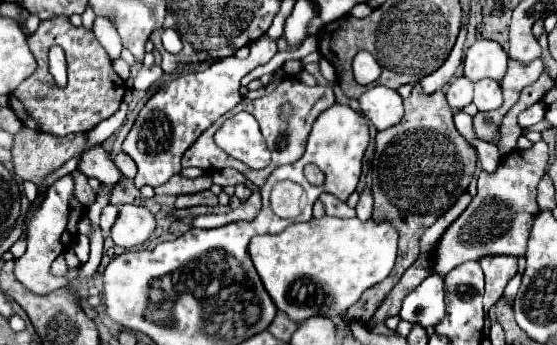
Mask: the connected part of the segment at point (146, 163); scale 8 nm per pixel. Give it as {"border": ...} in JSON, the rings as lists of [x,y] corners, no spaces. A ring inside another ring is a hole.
{"border":[[[263,34],[257,42],[251,42],[251,54],[245,60],[239,60],[235,56],[229,56],[221,62],[215,62],[213,66],[209,66],[207,70],[201,72],[193,72],[193,74],[185,74],[179,76],[175,80],[171,80],[167,86],[163,86],[161,90],[157,90],[149,102],[141,108],[131,132],[127,134],[125,142],[123,142],[123,152],[127,156],[133,158],[133,162],[137,164],[137,176],[135,176],[135,186],[141,188],[145,184],[149,186],[161,186],[165,184],[173,174],[181,172],[181,158],[185,154],[185,150],[201,136],[201,132],[205,132],[217,118],[221,118],[227,110],[235,108],[243,96],[239,92],[241,88],[241,78],[245,74],[249,74],[251,70],[255,70],[261,64],[267,64],[273,56],[277,54],[277,42],[271,40],[267,34]]]}

